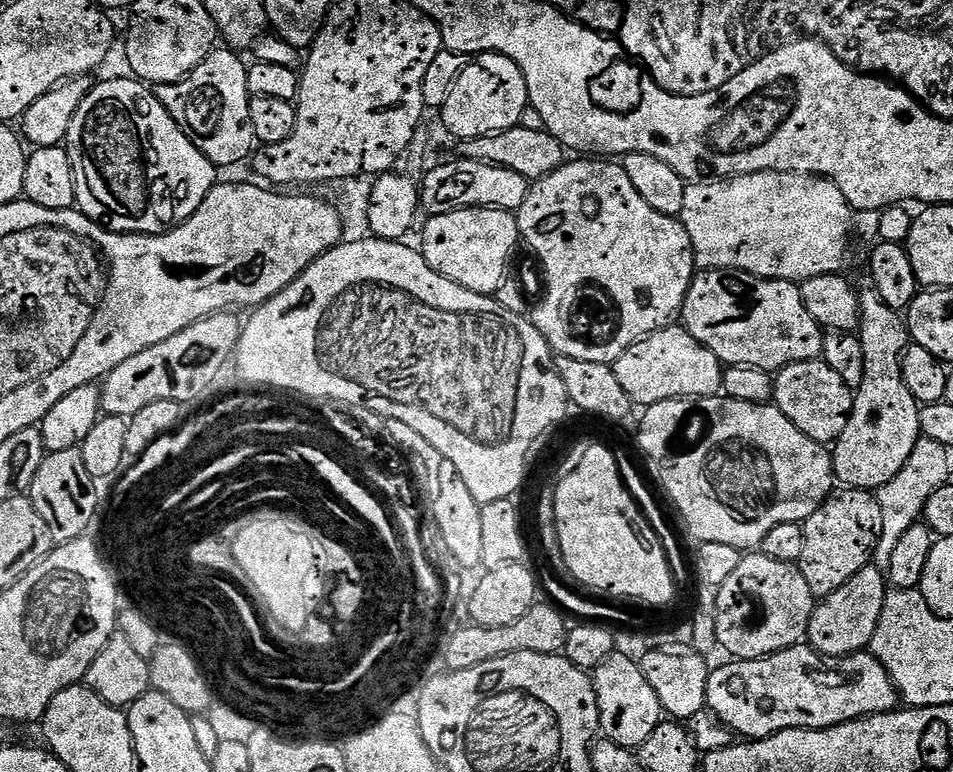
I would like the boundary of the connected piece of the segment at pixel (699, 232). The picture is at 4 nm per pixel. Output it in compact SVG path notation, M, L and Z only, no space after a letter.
M755 172L745 176L729 176L689 183L686 187L686 198L682 198L682 210L678 217L686 226L686 234L690 234L697 269L735 270L748 272L751 276L759 276L761 280L791 280L793 282L803 282L810 278L831 276L845 271L844 263L848 260L848 235L851 234L852 227L856 224L855 218L857 219L854 210L846 202L842 190L834 186L834 182L824 179L823 176L807 176L804 172Z

